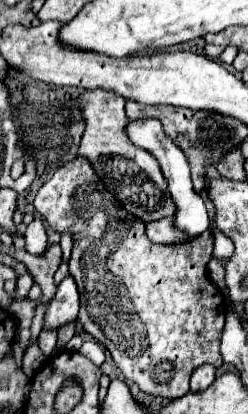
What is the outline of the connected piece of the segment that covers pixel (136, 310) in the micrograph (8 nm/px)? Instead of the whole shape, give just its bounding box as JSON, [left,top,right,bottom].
[34,156,226,398]

